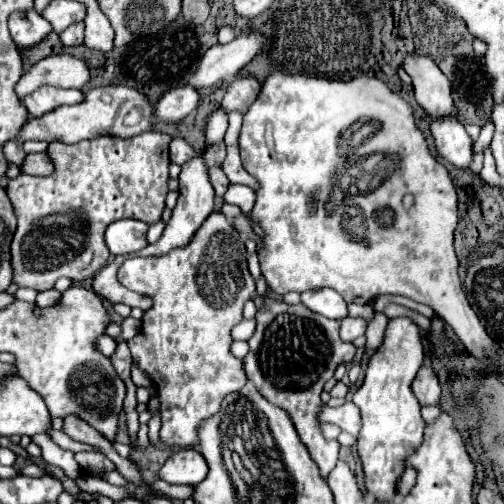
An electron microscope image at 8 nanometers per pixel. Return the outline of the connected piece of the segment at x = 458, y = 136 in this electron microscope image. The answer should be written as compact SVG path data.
M452 118L434 120L430 124L432 124L432 136L436 142L438 154L450 164L454 164L456 168L468 168L474 158L474 152L472 152L474 140L466 134L464 126Z

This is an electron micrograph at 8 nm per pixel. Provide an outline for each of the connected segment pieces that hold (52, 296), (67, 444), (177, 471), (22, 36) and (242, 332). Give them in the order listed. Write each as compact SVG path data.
M44 290L36 296L36 306L38 308L48 308L48 306L54 306L56 302L60 300L60 292L58 290Z
M52 429L50 430L49 435L52 440L57 443L61 448L69 450L74 454L80 451L99 451L97 448L94 448L90 445L72 440L61 430Z
M184 448L174 452L158 470L160 480L168 484L186 484L186 486L200 484L206 478L206 474L208 474L206 460L194 448Z
M30 10L24 14L12 14L8 20L8 26L10 26L12 40L22 50L38 46L52 32L52 26L48 24L48 20L44 20L36 10Z
M243 319L231 332L234 341L248 341L256 330L256 319Z

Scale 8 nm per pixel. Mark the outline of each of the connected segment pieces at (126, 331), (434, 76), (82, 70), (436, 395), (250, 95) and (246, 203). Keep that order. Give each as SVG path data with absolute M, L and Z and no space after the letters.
M128 316L128 318L124 318L124 324L122 324L122 336L118 338L118 340L130 340L136 332L140 330L140 320L134 320L132 316Z
M412 54L404 60L404 70L412 78L416 92L416 102L426 110L430 118L456 118L456 108L452 108L450 82L440 72L432 56Z
M56 54L34 64L16 84L16 94L20 96L22 102L36 88L56 86L56 88L80 90L88 80L90 80L90 72L82 60L68 54Z
M422 366L412 382L412 392L418 398L420 406L436 406L440 402L440 382L436 372Z
M238 76L226 90L226 96L222 100L222 110L226 114L230 112L240 112L240 114L246 114L248 108L252 106L252 102L258 98L262 86L256 78L252 76Z
M238 184L238 186L230 186L230 188L228 188L228 192L224 194L224 200L226 200L228 204L240 206L242 214L248 214L248 212L252 210L252 206L254 206L256 196L254 196L254 190L252 190L250 186Z

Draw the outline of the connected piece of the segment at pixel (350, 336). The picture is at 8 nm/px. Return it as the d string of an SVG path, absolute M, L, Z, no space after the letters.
M344 318L340 320L340 338L344 342L354 342L358 336L366 332L366 322L362 318Z

